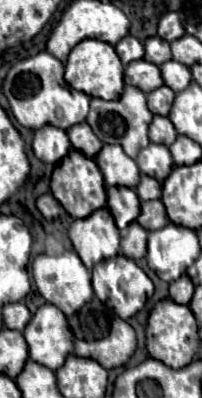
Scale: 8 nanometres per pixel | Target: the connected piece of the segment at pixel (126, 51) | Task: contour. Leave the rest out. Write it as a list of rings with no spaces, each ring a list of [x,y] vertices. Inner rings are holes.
[[[133,35],[123,37],[123,41],[119,41],[119,45],[115,45],[115,51],[119,53],[123,65],[127,65],[127,63],[131,63],[135,59],[143,59],[143,45]]]

